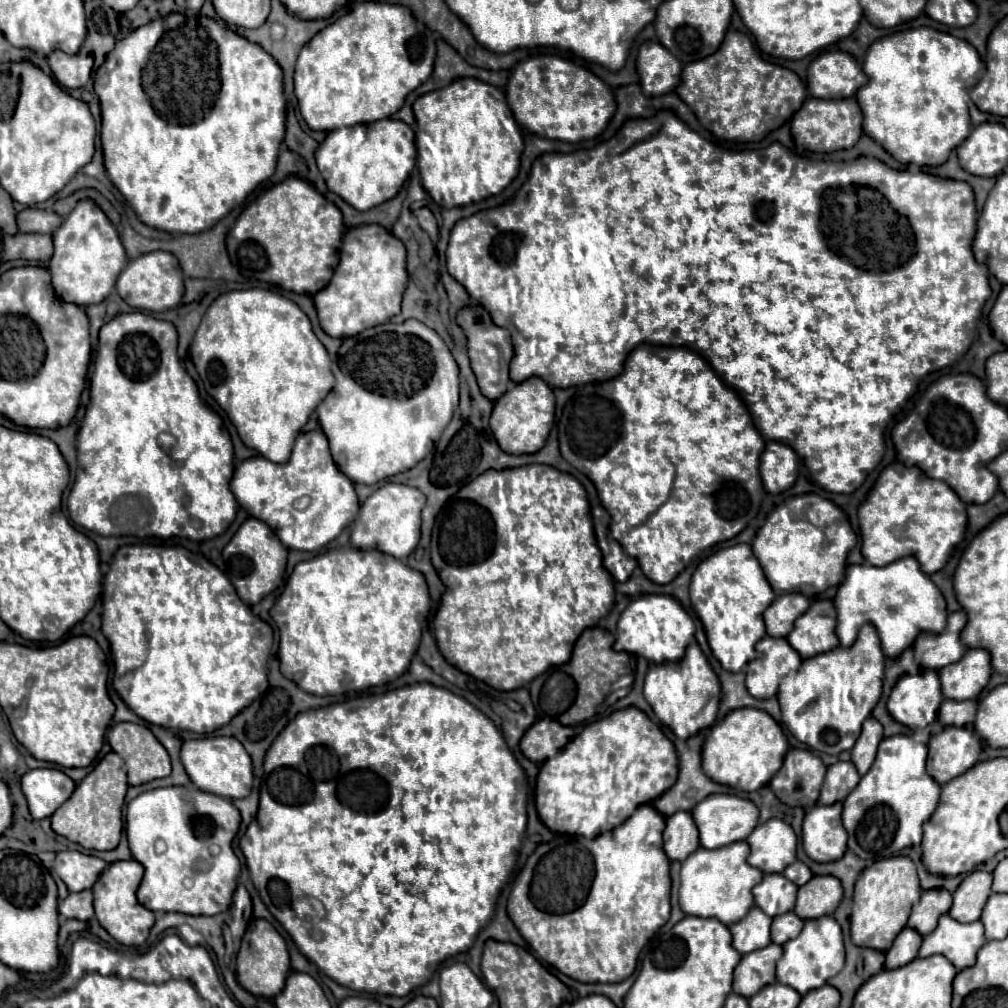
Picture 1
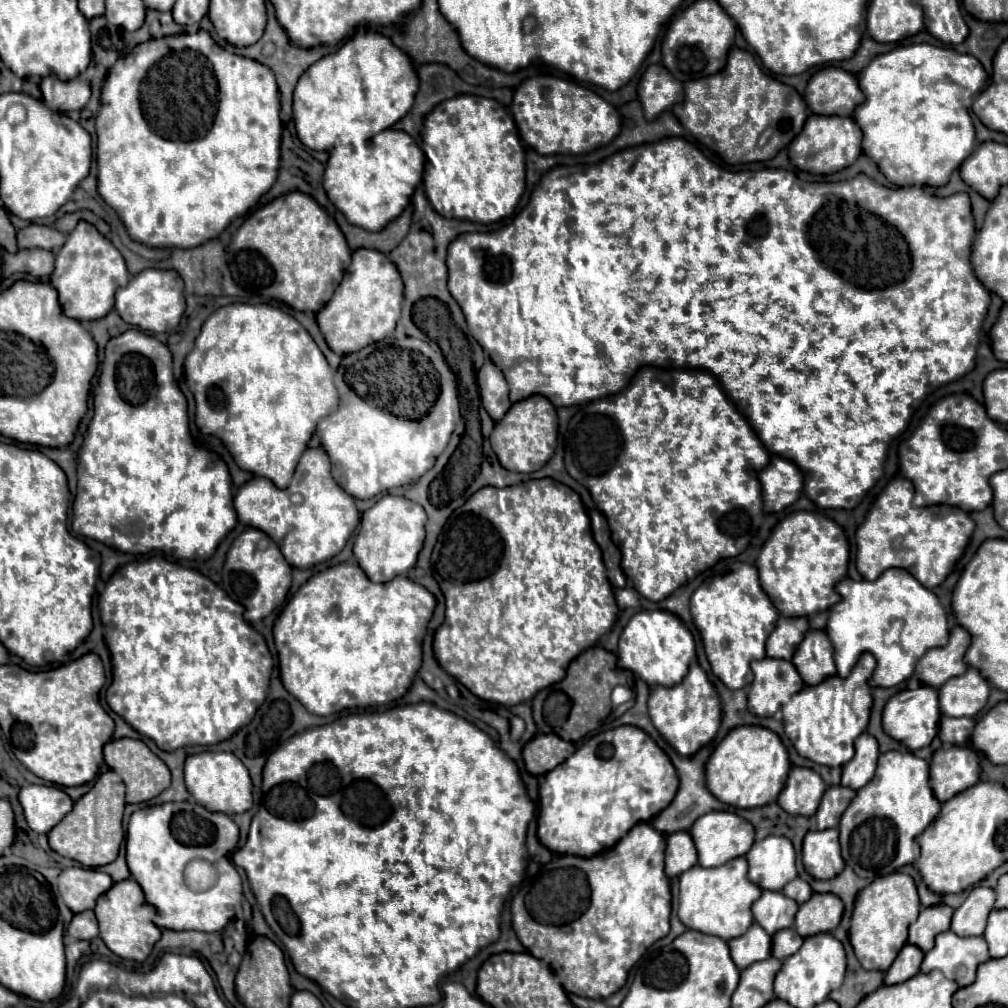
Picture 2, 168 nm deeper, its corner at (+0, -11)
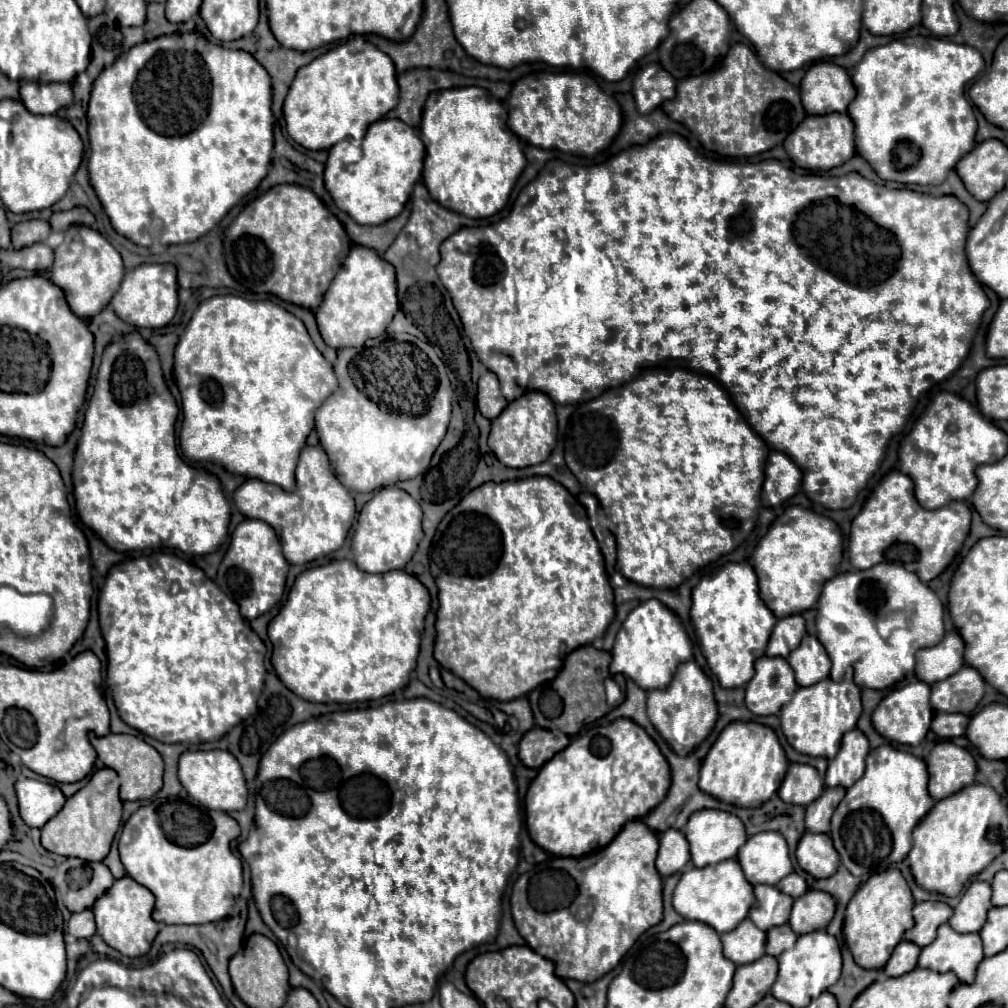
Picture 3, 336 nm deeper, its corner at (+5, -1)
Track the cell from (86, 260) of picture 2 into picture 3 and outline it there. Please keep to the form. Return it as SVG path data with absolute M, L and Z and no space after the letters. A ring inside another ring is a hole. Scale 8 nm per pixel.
M86 225L68 227L62 245L56 247L54 253L55 259L50 269L50 281L64 291L70 309L80 319L90 319L98 315L110 303L112 293L116 293L124 277L120 253L96 229L86 227Z

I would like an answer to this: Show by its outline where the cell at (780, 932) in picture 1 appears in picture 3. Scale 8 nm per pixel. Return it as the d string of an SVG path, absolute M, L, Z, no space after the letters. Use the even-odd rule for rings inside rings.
M788 923L784 925L778 925L778 927L772 927L768 931L768 941L766 941L766 953L768 955L774 955L778 957L780 953L788 951L794 947L798 935L792 931L792 927Z

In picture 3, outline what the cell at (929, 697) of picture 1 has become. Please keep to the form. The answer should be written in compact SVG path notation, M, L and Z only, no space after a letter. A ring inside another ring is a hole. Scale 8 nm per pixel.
M914 681L908 683L904 687L892 689L876 707L874 715L872 715L872 723L876 727L876 731L896 743L902 745L918 745L928 729L930 729L930 721L932 721L932 705L930 705L930 685L924 681Z

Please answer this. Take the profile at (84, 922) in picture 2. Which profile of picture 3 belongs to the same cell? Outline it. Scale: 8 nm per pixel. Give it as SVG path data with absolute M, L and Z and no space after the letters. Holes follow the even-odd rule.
M84 909L80 913L72 913L70 921L68 921L68 929L74 937L84 937L90 939L96 933L96 925L94 925L94 913L90 909Z

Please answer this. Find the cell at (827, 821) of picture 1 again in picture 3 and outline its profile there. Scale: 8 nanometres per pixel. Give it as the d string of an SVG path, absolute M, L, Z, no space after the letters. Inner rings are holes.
M804 833L796 849L798 865L816 879L830 877L840 863L828 833Z

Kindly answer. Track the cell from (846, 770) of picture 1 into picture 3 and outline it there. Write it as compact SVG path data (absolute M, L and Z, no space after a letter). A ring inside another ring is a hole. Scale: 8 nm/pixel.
M826 787L824 793L806 807L806 829L812 833L828 833L830 819L836 805L842 801L846 789L844 787Z

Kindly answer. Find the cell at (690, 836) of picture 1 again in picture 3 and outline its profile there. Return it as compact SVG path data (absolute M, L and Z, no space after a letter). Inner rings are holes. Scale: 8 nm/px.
M668 829L668 833L660 835L660 851L656 857L656 869L662 877L668 877L690 861L688 841L680 829Z

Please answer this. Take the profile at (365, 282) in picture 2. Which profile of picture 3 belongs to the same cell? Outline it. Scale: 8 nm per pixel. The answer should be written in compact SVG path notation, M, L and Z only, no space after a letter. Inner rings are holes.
M354 245L344 259L338 275L330 283L322 305L316 311L316 321L322 339L334 349L360 347L366 339L380 337L398 309L396 273L374 249Z

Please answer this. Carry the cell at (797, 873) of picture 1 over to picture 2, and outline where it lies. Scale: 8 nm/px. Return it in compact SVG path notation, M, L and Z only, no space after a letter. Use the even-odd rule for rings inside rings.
M797 877L797 879L793 879L793 881L789 881L789 883L785 885L783 893L801 905L801 903L805 903L805 901L813 895L813 889L809 887L807 881L803 881L801 877Z

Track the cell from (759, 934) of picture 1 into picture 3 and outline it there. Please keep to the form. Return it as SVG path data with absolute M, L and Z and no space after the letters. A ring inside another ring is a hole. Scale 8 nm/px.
M744 919L734 931L722 933L724 957L734 961L736 965L746 965L764 955L766 933L758 929L750 919Z

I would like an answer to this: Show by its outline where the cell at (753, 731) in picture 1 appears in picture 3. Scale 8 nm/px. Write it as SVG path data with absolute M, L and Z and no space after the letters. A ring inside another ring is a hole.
M732 721L722 729L700 767L700 789L738 807L758 807L774 795L788 769L788 759L772 727L754 721Z

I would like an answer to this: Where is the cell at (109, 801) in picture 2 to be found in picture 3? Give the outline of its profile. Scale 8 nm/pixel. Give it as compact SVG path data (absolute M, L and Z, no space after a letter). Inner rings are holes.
M98 769L86 787L82 787L78 793L66 799L64 809L48 821L42 829L42 845L58 855L66 857L78 857L84 861L102 861L112 845L112 839L120 827L122 821L122 801L118 797L120 781L118 773L114 769Z

